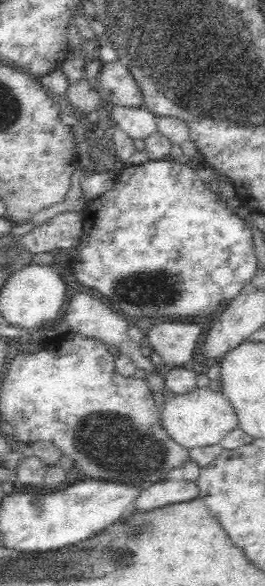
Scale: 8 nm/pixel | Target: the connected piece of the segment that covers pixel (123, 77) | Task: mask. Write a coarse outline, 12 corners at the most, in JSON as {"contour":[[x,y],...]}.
{"contour":[[104,63],[98,90],[108,106],[142,108],[144,94],[133,73]]}

